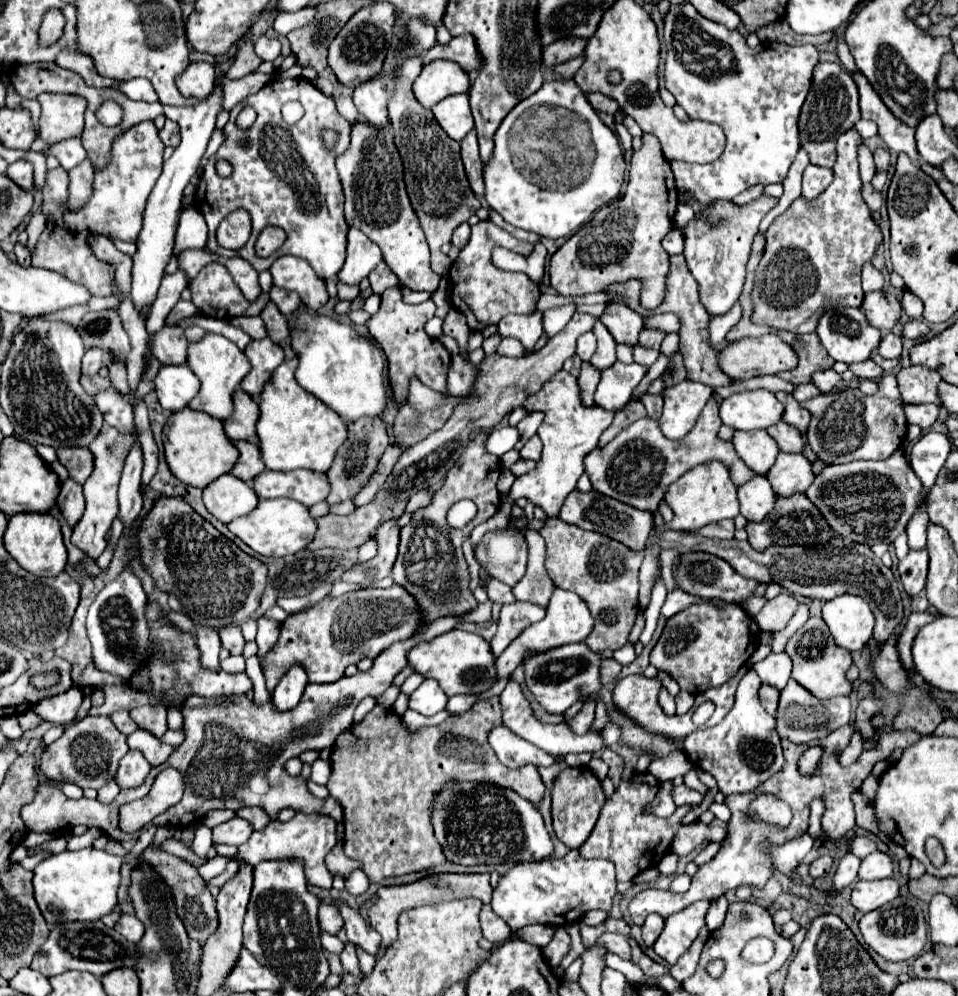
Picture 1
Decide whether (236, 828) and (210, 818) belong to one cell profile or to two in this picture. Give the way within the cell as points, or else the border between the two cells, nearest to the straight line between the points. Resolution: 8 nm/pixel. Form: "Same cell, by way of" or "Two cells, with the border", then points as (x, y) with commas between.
Two cells, with the border (212, 829), (214, 828), (214, 826), (219, 826), (224, 822), (232, 820), (232, 818), (235, 818), (237, 815)

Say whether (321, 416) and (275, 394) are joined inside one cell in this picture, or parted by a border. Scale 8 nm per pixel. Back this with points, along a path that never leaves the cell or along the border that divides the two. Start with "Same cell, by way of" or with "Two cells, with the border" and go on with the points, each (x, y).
Same cell, by way of (295, 424)

